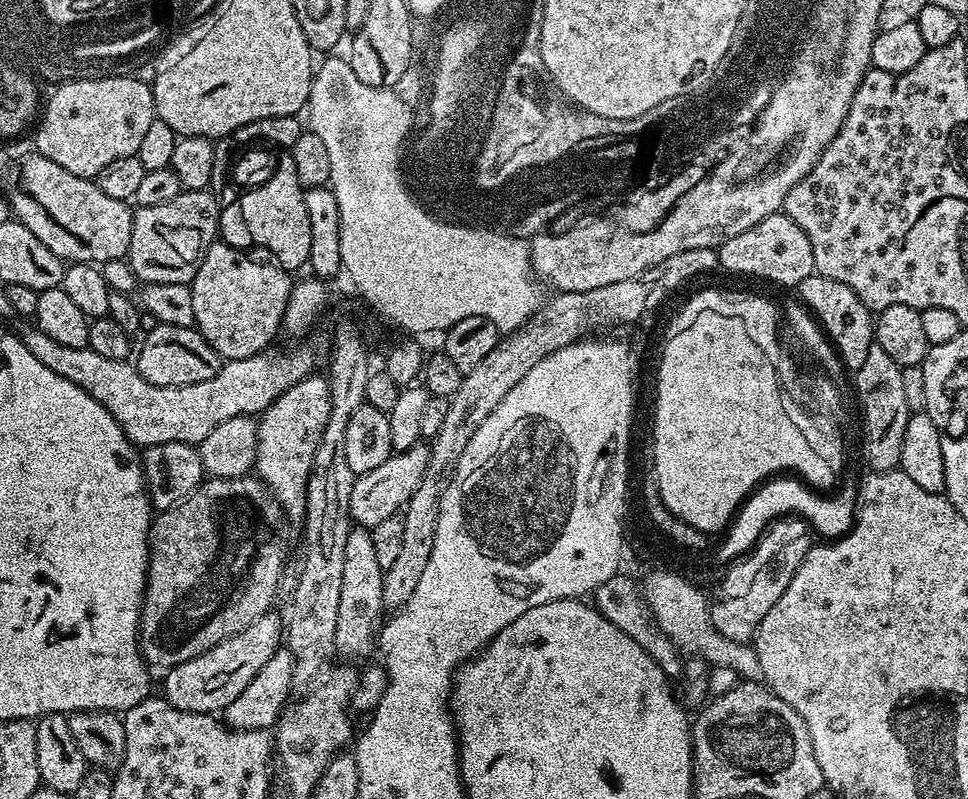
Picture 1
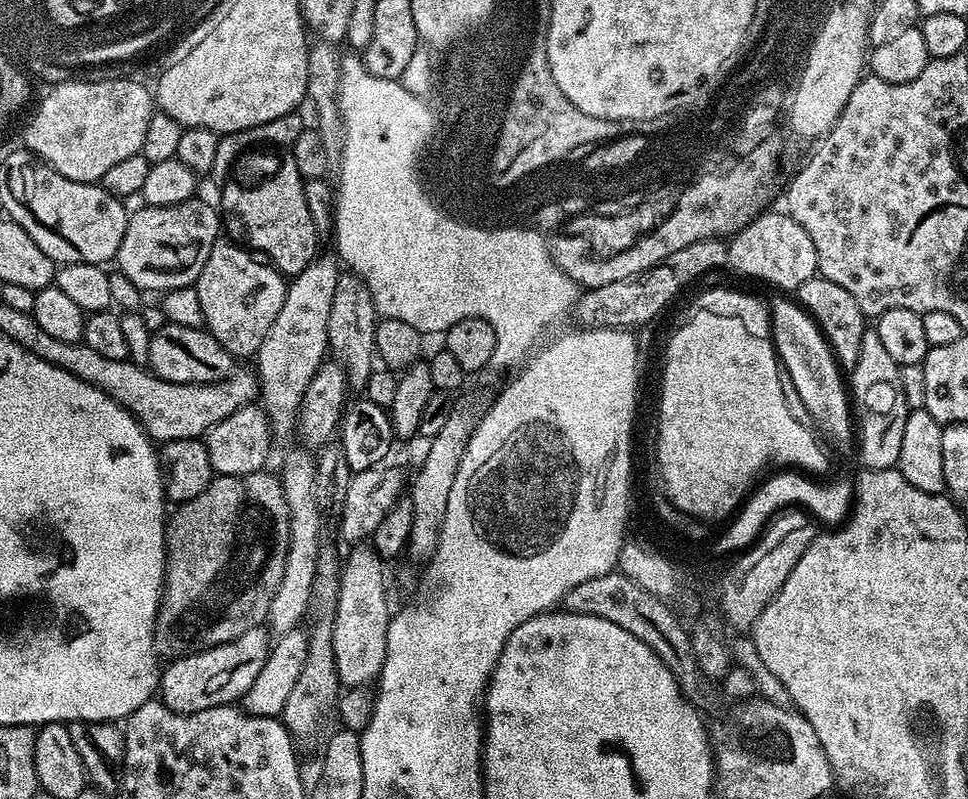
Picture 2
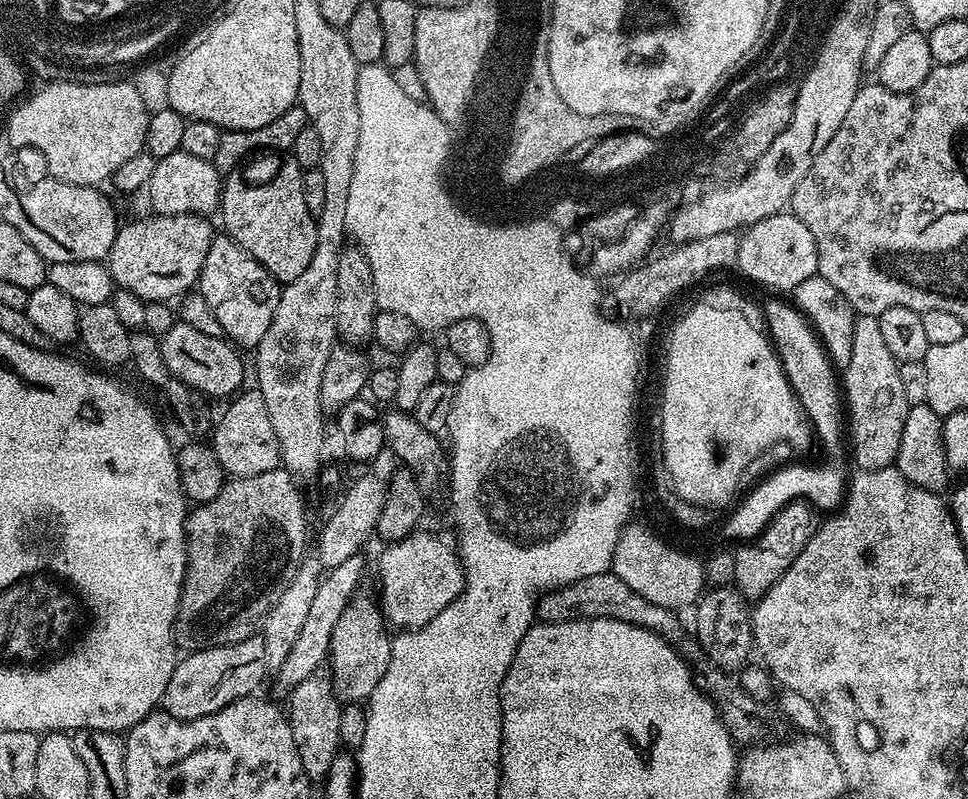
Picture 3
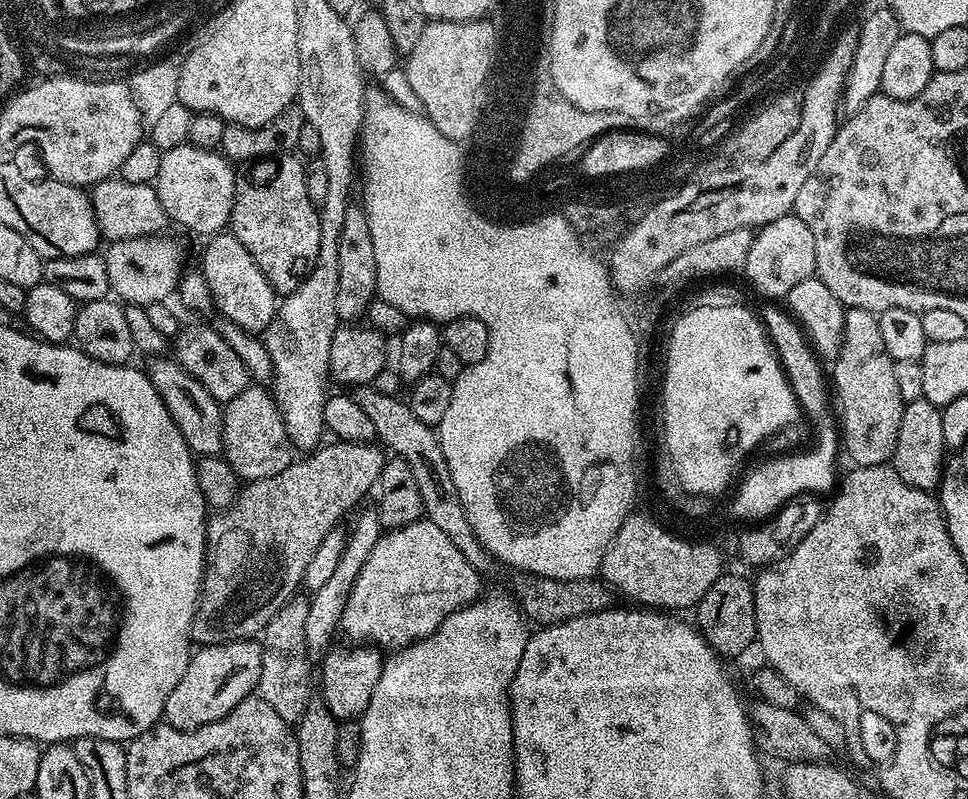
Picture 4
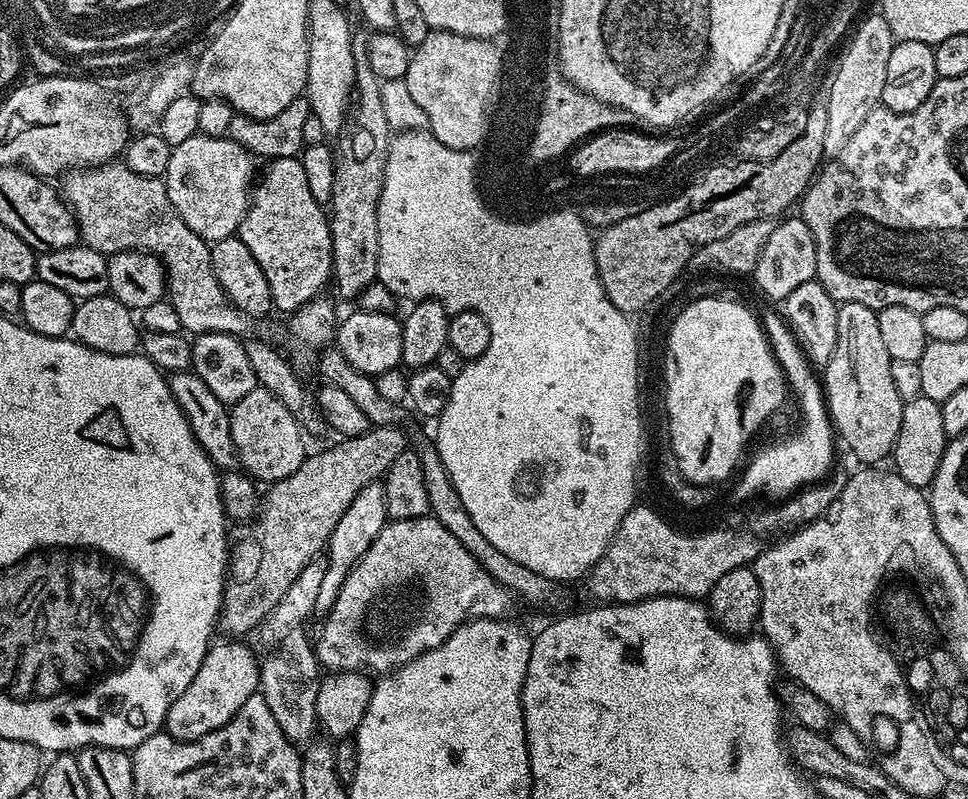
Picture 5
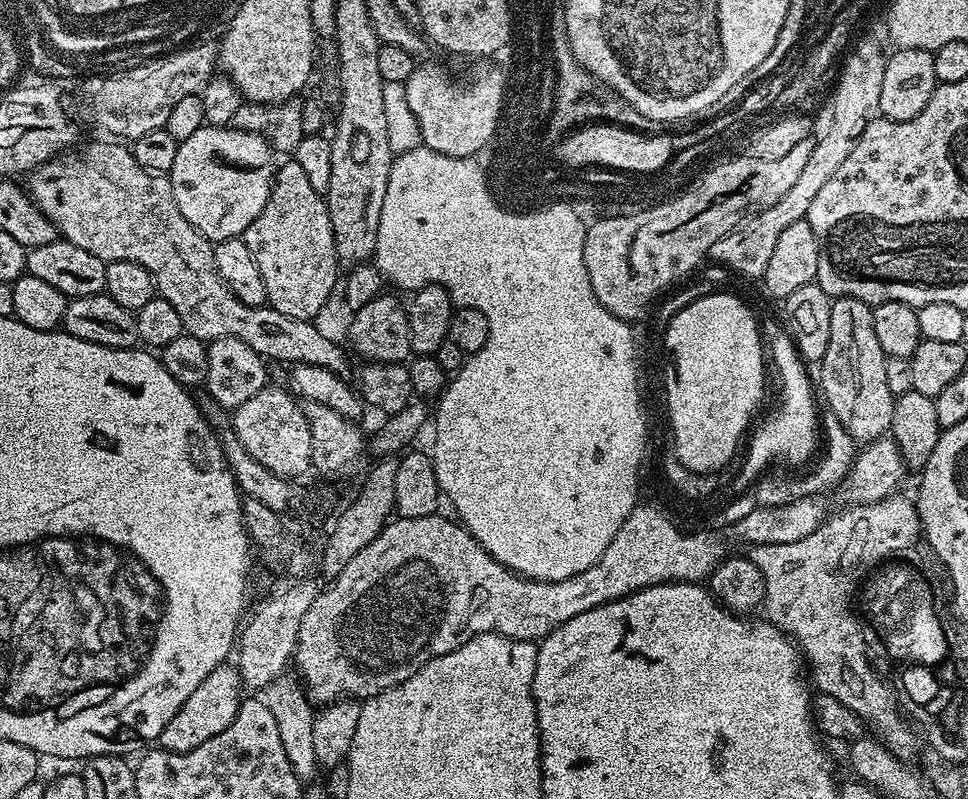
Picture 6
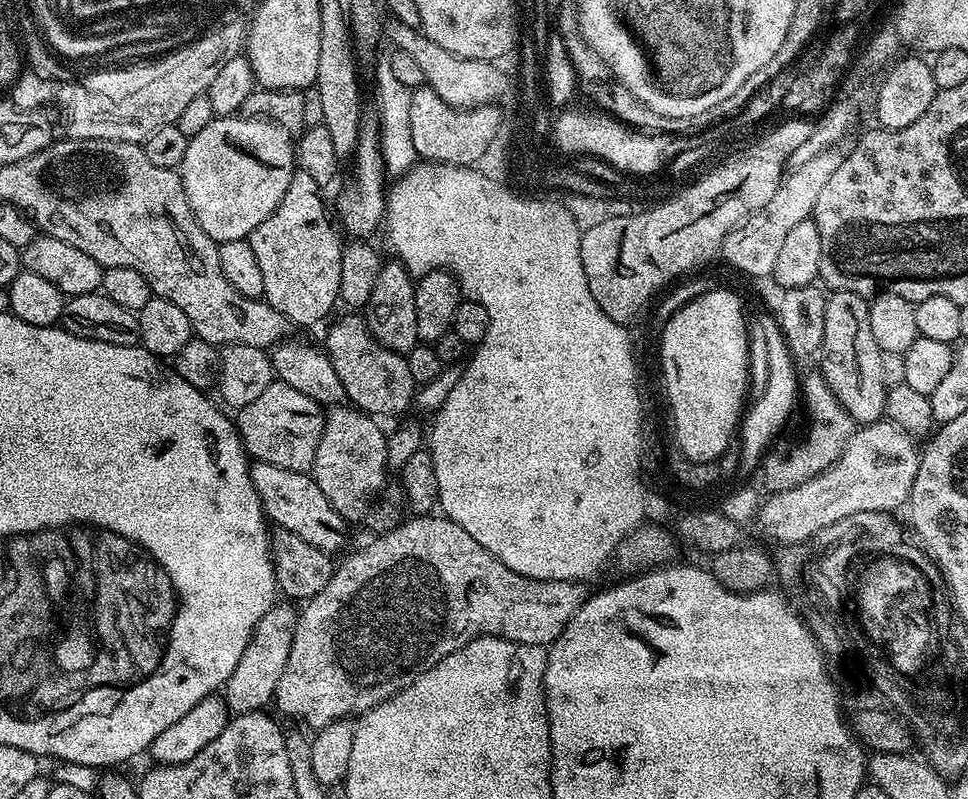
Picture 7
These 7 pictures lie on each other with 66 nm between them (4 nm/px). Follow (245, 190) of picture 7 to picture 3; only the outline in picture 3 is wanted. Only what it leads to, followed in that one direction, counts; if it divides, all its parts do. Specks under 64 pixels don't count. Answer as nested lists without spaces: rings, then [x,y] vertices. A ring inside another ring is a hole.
[[[178,151],[166,154],[166,158],[157,160],[154,175],[146,189],[148,204],[157,216],[173,216],[174,214],[194,214],[208,216],[220,207],[222,195],[222,173],[216,169],[215,163],[202,158],[194,158],[194,154]]]

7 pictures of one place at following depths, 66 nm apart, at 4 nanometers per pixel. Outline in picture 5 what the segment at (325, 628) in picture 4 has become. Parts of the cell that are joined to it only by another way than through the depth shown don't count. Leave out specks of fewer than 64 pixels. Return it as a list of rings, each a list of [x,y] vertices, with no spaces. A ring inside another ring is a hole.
[[[381,481],[368,483],[347,507],[346,513],[339,519],[334,533],[331,534],[331,538],[327,542],[325,557],[327,566],[323,572],[321,589],[315,603],[317,613],[326,614],[332,608],[338,591],[341,590],[342,583],[346,580],[346,575],[361,560],[363,554],[366,554],[366,550],[370,548],[374,538],[381,533],[388,521],[383,483]]]

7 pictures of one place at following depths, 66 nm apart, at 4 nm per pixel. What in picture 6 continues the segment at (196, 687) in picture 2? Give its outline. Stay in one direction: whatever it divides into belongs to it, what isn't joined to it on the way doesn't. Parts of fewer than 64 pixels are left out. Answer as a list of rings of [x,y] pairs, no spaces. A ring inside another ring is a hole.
[[[225,662],[206,674],[202,686],[198,686],[198,690],[194,690],[194,694],[190,694],[190,698],[182,702],[182,710],[178,710],[178,714],[174,714],[170,722],[166,722],[158,741],[159,747],[166,752],[189,752],[194,750],[194,746],[202,746],[202,742],[210,742],[214,734],[222,734],[222,730],[226,730],[226,726],[234,722],[241,699],[240,670]]]

